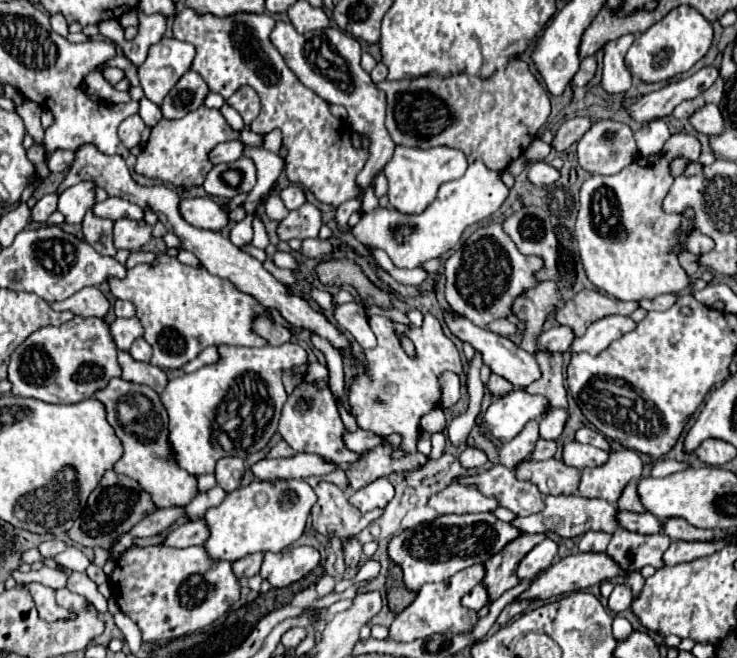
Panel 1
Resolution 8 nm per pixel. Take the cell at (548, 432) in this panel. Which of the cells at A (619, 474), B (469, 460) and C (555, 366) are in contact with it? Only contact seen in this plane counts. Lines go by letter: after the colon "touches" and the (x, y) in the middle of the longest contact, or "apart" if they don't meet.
A: apart
B: apart
C: touches (557, 407)

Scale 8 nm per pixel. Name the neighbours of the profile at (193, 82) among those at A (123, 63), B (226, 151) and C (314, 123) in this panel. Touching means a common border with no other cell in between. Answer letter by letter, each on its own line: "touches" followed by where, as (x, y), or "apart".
A: apart
B: apart
C: touches (202, 77)

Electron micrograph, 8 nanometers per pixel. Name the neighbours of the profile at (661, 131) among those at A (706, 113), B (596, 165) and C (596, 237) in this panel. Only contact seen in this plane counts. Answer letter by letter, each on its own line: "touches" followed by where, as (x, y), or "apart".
A: apart
B: touches (636, 144)
C: touches (662, 149)

